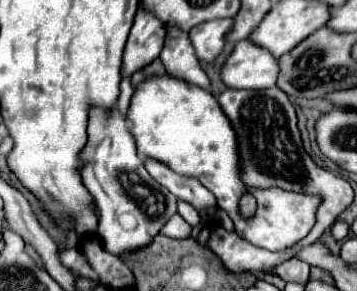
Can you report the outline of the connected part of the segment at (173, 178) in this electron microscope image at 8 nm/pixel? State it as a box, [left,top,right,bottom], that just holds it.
[144,157,216,209]

